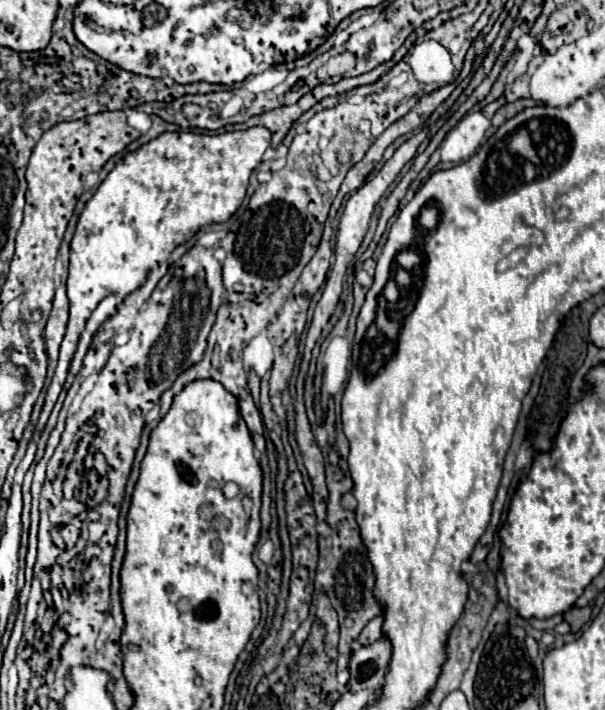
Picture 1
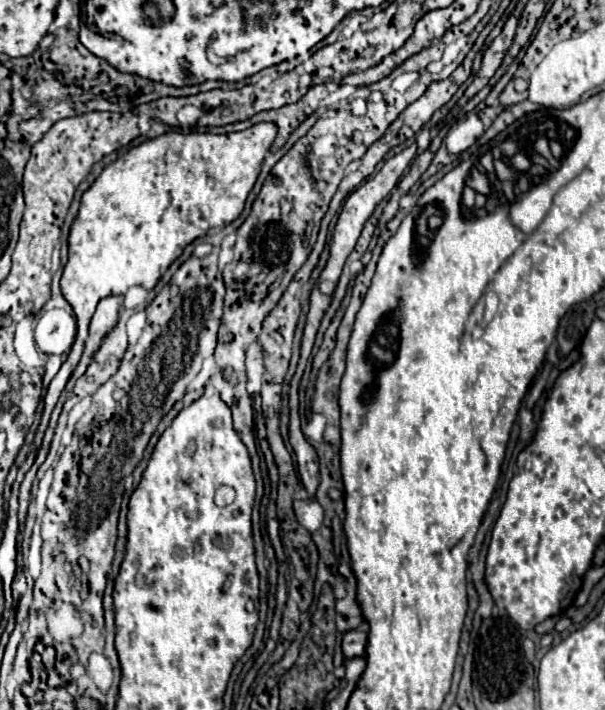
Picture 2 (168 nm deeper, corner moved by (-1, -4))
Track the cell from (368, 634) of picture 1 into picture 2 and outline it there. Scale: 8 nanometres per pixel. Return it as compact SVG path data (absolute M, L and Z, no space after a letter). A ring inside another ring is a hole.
M366 628L350 630L350 632L344 634L344 638L342 638L342 652L344 652L344 658L362 656L364 650L366 650Z

